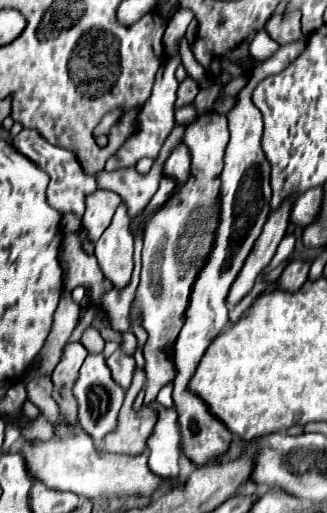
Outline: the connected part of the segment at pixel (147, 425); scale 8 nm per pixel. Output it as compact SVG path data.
M135 370L133 374L133 384L125 392L125 402L119 412L119 430L115 434L109 434L103 444L99 444L101 450L107 452L119 452L119 454L139 454L145 452L145 442L151 436L155 422L157 422L157 412L151 410L149 406L143 406L143 410L133 410L133 386L141 388L145 384L145 372Z

